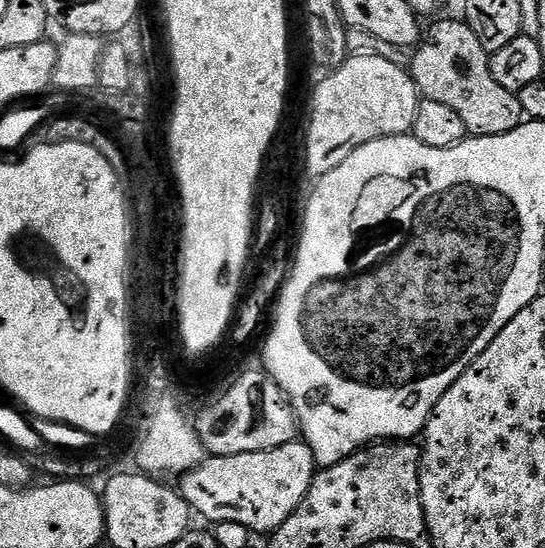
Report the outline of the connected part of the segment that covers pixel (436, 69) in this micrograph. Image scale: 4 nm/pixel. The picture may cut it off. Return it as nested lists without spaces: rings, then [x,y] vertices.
[[[466,20],[437,22],[428,33],[426,30],[414,53],[409,61],[409,72],[420,94],[428,101],[445,103],[445,107],[457,111],[468,134],[492,137],[524,124],[523,108],[518,96],[493,79],[491,54],[481,47],[481,39],[473,35]]]

